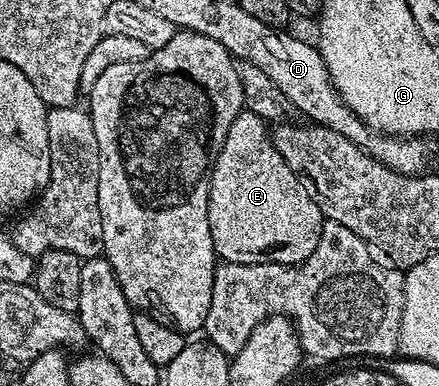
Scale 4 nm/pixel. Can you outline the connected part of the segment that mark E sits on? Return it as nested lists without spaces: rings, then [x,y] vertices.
[[[247,111],[230,123],[226,143],[212,164],[208,218],[217,258],[239,265],[300,264],[318,247],[326,220],[312,190],[278,155],[269,122]]]

